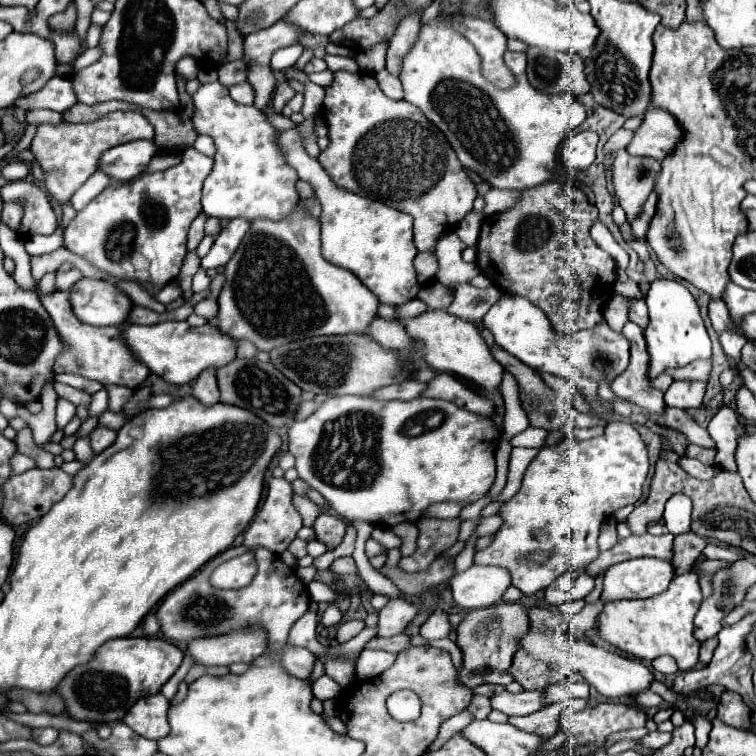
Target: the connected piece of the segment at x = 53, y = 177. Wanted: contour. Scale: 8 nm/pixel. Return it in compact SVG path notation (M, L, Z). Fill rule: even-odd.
M112 112L110 116L106 114L88 124L40 124L30 150L42 160L42 168L48 172L44 183L49 194L59 203L68 203L76 190L98 169L98 160L104 150L132 140L154 140L152 124L140 112Z

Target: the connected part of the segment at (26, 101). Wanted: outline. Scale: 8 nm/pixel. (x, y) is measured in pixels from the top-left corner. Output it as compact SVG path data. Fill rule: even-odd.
M54 76L48 80L48 84L42 90L38 90L30 96L22 96L14 102L14 106L22 108L22 110L48 108L48 110L56 110L56 112L66 112L74 104L76 104L76 98L72 92L70 78L66 78L66 76Z

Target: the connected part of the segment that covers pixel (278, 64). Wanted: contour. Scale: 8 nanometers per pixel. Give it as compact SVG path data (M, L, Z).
M294 44L294 46L288 46L288 48L280 48L280 50L274 52L270 66L272 66L272 70L284 70L288 66L294 66L296 60L300 58L300 54L302 54L302 46L300 44Z

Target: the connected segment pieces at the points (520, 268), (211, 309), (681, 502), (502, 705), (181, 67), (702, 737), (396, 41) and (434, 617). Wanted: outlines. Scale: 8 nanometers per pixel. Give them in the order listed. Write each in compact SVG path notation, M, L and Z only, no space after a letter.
M546 182L540 188L524 190L512 208L486 216L476 244L476 266L486 278L490 278L494 286L506 290L506 294L516 294L532 300L532 304L536 304L550 318L554 330L578 332L600 322L600 312L612 292L616 262L590 236L590 228L596 222L598 214L596 206L582 202L586 200L582 198L582 194L568 198L564 194L564 188L570 188L570 184Z
M204 298L200 300L196 306L194 306L194 312L204 316L204 318L214 318L218 314L218 306L216 306L216 300L214 298Z
M674 494L666 502L664 524L674 536L686 534L690 530L690 512L692 512L692 500L684 494Z
M504 690L500 694L494 694L490 698L490 702L492 702L494 710L504 712L506 716L528 716L546 706L544 698L546 698L546 694L538 692L538 690L532 690L532 692L524 690L520 694L510 694Z
M190 56L182 58L182 60L176 64L176 74L178 74L180 78L184 78L186 82L188 82L188 80L194 80L194 78L198 76L198 72L200 72L200 64L198 64L194 58L190 58Z
M694 714L692 718L692 724L696 728L696 746L704 748L706 742L708 742L708 734L712 730L712 722L708 718L704 718L702 714Z
M410 14L400 22L386 54L386 70L390 74L394 76L400 74L400 62L404 60L404 54L408 54L408 50L412 50L412 46L416 44L418 32L420 32L420 14Z
M436 608L430 618L420 626L420 632L426 632L426 640L434 638L446 638L450 634L450 624L448 624L448 614L440 608Z

